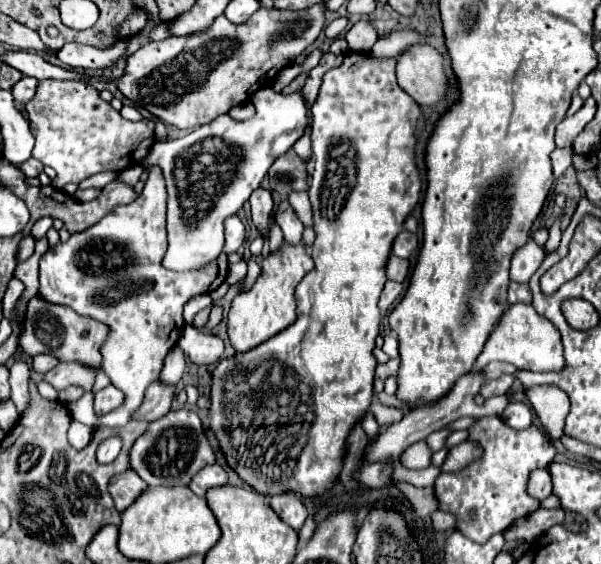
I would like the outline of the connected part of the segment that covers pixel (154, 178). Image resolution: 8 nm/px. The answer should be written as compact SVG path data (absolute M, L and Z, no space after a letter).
M146 166L148 180L142 190L142 194L128 206L118 206L114 214L108 214L108 218L102 218L94 228L88 228L80 234L72 234L68 242L60 242L56 248L50 248L44 258L40 258L40 286L38 294L42 300L50 304L70 306L80 316L90 316L94 320L106 322L110 326L108 342L104 342L102 350L102 370L110 378L110 382L120 388L126 394L124 408L114 410L112 414L106 414L104 418L96 418L93 408L93 394L85 393L80 399L67 405L72 418L88 424L88 426L124 426L128 424L132 410L140 406L146 388L158 380L160 370L164 366L166 354L178 344L182 334L182 306L188 302L188 298L196 294L204 294L216 290L228 272L228 256L230 252L236 252L244 242L244 224L238 216L228 218L226 226L226 244L224 254L212 264L208 264L204 270L194 272L172 272L164 270L162 258L166 250L166 186L160 166Z

